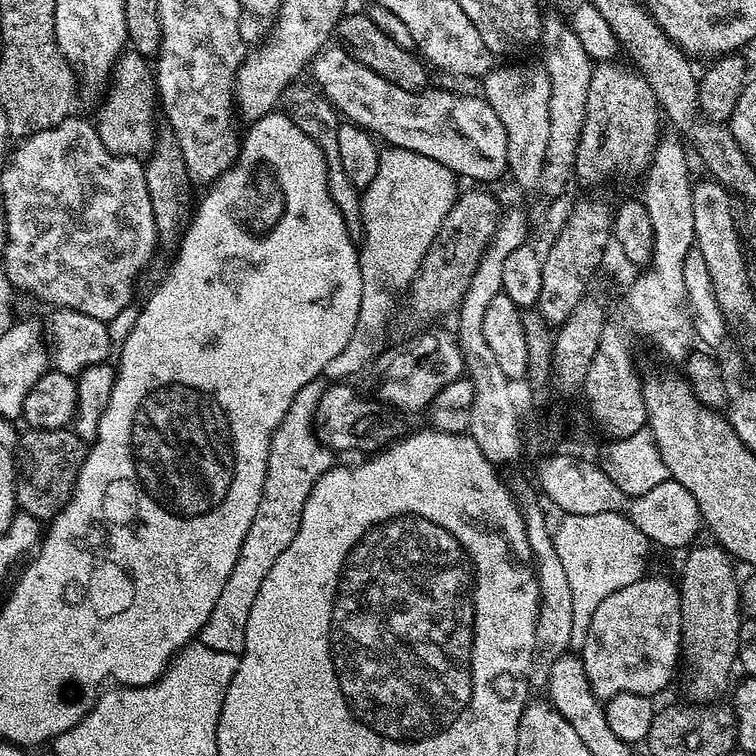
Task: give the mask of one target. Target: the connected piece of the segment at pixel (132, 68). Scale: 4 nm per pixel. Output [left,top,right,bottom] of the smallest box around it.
[94,50,158,157]

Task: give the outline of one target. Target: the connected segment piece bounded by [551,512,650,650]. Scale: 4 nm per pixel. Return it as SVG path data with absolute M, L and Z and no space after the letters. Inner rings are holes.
M603 512L597 516L589 516L587 514L564 514L559 517L560 525L555 525L554 531L551 533L553 538L554 549L558 552L559 561L562 562L563 569L566 570L566 579L570 582L571 601L573 602L573 621L571 623L570 638L572 639L571 647L580 650L583 646L583 640L586 638L586 632L590 627L591 615L594 610L597 610L606 598L610 598L610 594L614 594L618 590L622 590L622 586L630 586L634 582L645 579L646 571L644 567L647 566L648 548L650 549L650 542L642 534L642 530L638 530L638 526L634 526L634 522L630 522L628 517L619 512Z

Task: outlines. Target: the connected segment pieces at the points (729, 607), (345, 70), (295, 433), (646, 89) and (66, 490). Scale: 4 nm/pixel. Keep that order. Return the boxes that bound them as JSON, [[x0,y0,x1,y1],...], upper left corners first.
[[678,543,742,702],[311,47,508,182],[245,379,334,553],[575,62,662,184],[16,427,86,522]]

